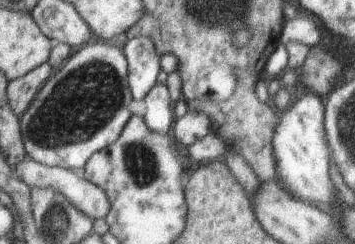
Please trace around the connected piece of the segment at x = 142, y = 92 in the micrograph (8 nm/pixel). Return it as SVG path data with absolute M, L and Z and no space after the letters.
M138 36L126 40L122 46L128 62L128 85L134 101L144 100L156 85L162 70L161 54L157 52L155 41L150 36Z

